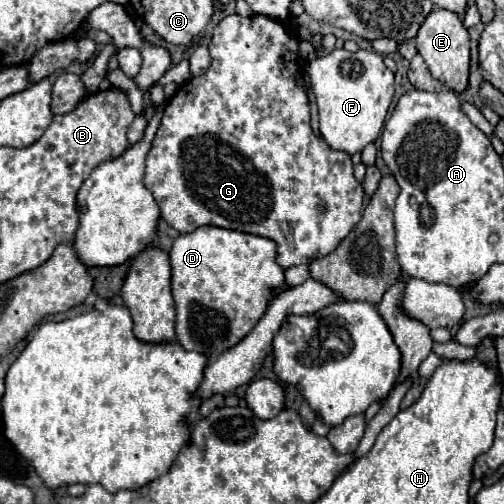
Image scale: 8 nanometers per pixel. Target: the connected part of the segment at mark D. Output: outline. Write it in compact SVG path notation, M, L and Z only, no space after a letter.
M200 226L190 234L180 234L172 244L170 264L172 296L176 302L176 338L184 350L196 350L208 360L236 346L258 324L276 288L284 282L284 270L276 264L274 240L218 226Z

